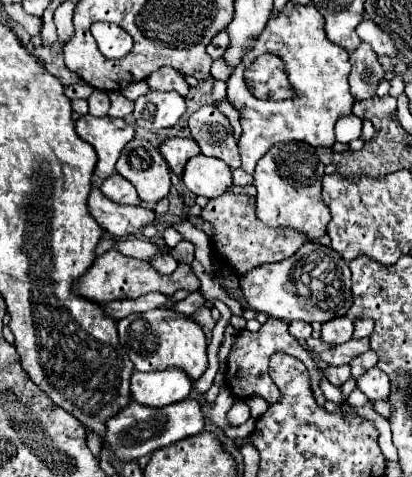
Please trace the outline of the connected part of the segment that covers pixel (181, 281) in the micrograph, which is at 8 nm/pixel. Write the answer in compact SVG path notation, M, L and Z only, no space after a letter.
M110 249L102 257L94 259L92 267L80 277L80 283L76 283L76 295L84 295L84 299L88 297L94 303L106 303L106 301L116 301L116 299L136 299L140 295L154 293L154 291L164 293L164 295L174 295L178 289L186 289L190 293L200 289L200 281L192 273L190 265L180 263L174 275L160 275L146 261L124 257L116 249Z

